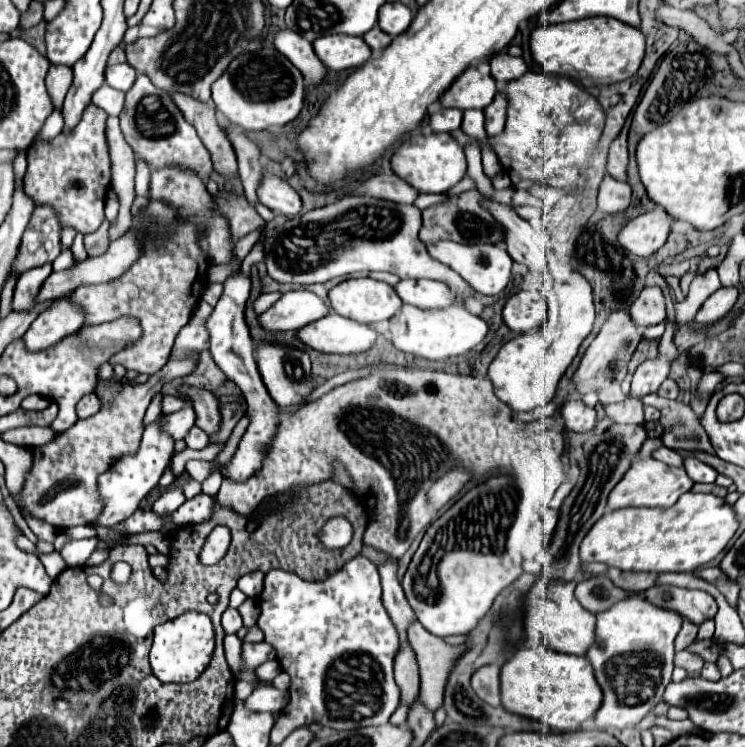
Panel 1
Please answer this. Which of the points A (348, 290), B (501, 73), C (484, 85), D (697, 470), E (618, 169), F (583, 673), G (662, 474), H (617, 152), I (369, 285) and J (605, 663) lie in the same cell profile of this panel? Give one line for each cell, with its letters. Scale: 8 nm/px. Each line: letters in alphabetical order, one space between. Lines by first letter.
A I
B
C
D
E H
F
G
J

